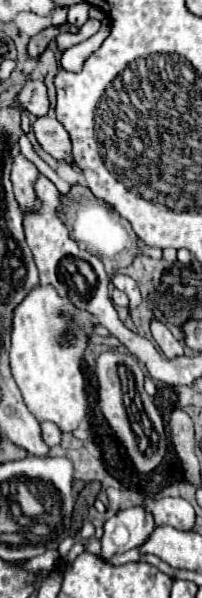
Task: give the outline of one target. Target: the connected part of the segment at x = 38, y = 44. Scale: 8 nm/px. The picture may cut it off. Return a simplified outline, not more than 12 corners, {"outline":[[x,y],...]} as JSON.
{"outline":[[64,25],[48,27],[30,39],[28,53],[36,59],[60,31],[74,31]]}

